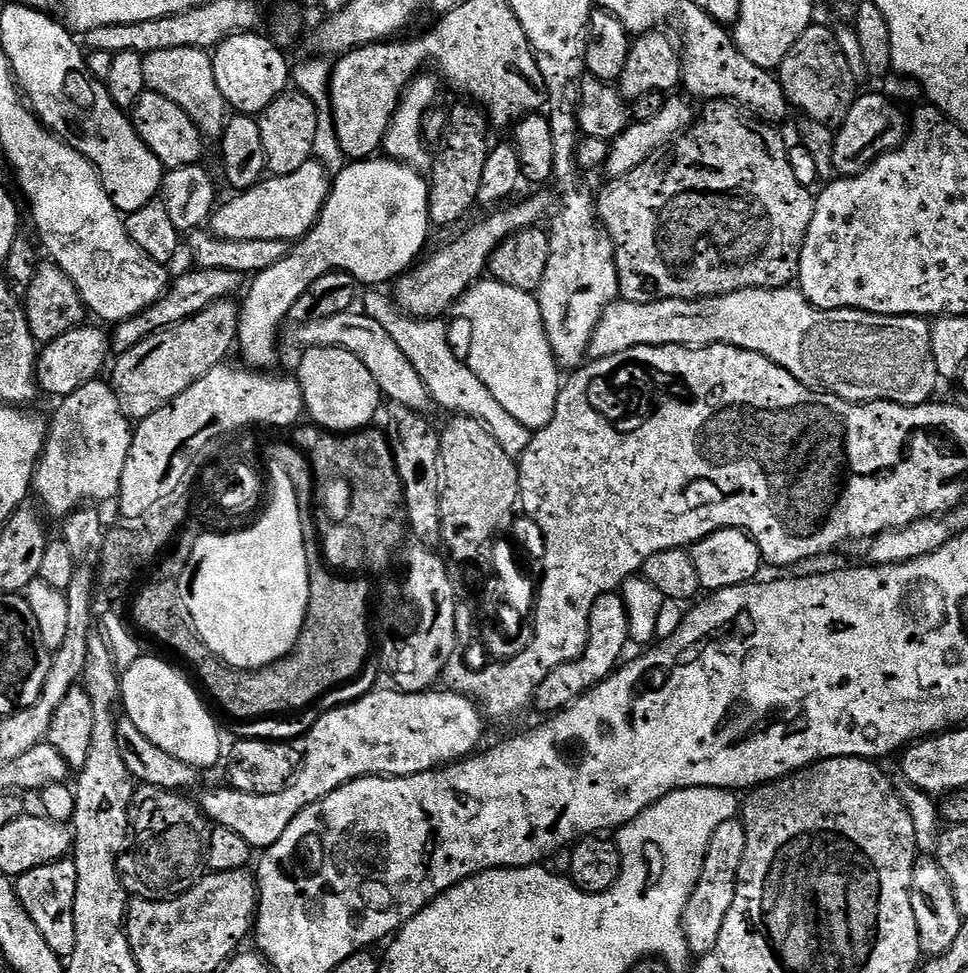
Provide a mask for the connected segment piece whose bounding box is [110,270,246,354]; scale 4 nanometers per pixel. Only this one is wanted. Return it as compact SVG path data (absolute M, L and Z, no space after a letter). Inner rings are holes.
M191 270L184 272L180 277L171 281L170 287L165 292L164 297L152 304L144 312L139 312L136 316L131 316L128 320L121 320L115 325L116 329L110 332L110 348L113 353L119 354L138 346L142 338L150 334L160 332L171 324L177 324L183 320L190 319L194 314L206 310L219 300L227 300L235 297L245 287L245 277L234 274L234 270ZM240 288L240 289L239 289Z

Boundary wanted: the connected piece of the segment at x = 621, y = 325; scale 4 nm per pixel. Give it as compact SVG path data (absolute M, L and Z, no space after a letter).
M799 287L787 288L751 288L750 290L738 290L734 294L722 294L721 296L708 296L704 300L657 300L649 299L647 304L630 302L623 298L617 299L615 304L605 308L600 316L598 326L592 332L592 340L588 344L587 355L592 360L601 360L614 354L622 354L622 350L630 350L638 346L654 346L661 348L667 344L677 344L683 348L709 348L711 344L729 344L738 346L742 350L750 350L770 358L778 366L785 368L798 382L802 382L808 388L814 388L817 392L831 392L833 396L853 402L867 402L869 400L889 400L895 404L927 404L933 399L932 391L938 385L936 367L934 366L934 354L930 350L930 324L922 316L874 316L871 312L854 310L853 308L839 308L838 310L822 310L816 308L807 300Z

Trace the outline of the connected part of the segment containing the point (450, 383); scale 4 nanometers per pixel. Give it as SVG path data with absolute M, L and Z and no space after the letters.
M378 288L365 289L360 296L360 310L364 316L373 319L374 322L380 322L390 338L394 339L398 348L402 350L402 354L418 371L431 401L450 410L449 413L469 416L481 421L502 450L506 451L506 454L512 459L519 459L519 456L525 452L526 446L532 441L533 431L522 426L516 418L503 410L490 390L486 390L482 380L470 370L461 357L458 358L450 346L445 321L440 318L424 320L411 317L407 313L401 312L396 307L395 301L382 292L384 291Z

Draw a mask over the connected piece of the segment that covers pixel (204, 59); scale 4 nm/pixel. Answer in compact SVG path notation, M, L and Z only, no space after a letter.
M178 48L162 50L158 54L158 60L160 60L158 91L178 106L182 106L182 110L186 110L190 119L200 127L201 136L205 138L223 136L230 109L222 98L222 90L218 90L218 82L214 82L211 55L202 48Z

